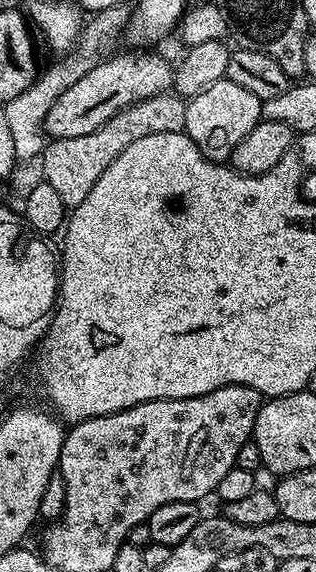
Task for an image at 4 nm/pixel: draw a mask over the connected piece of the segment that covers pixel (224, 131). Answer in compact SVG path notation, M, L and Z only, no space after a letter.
M222 79L217 85L209 85L201 93L190 96L186 100L184 131L189 138L201 149L201 153L214 163L230 160L231 150L257 125L263 118L263 100L253 97L249 89L241 85L233 85L233 81Z

